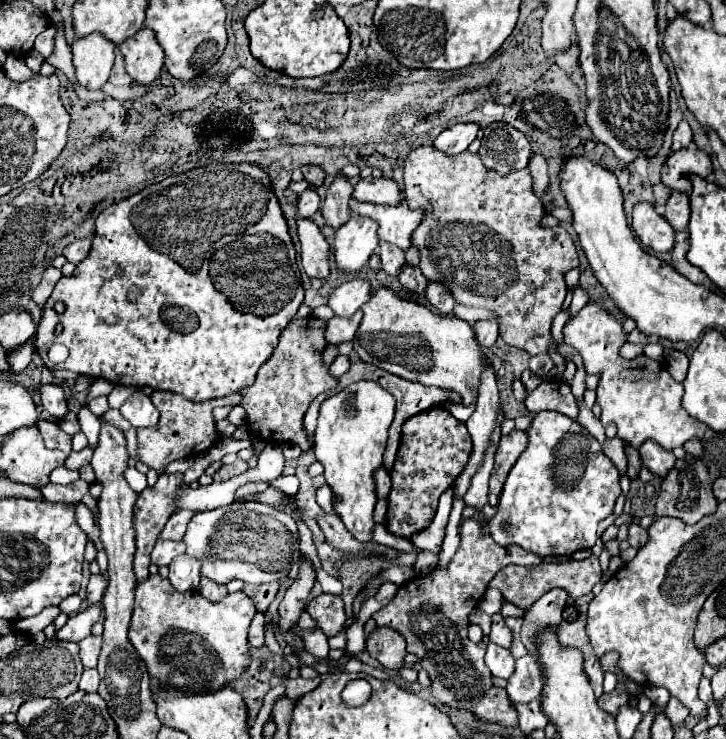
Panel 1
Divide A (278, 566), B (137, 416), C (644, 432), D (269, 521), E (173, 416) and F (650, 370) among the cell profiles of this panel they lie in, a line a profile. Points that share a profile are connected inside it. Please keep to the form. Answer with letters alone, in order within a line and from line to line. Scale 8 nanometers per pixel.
A D
B
C F
E

